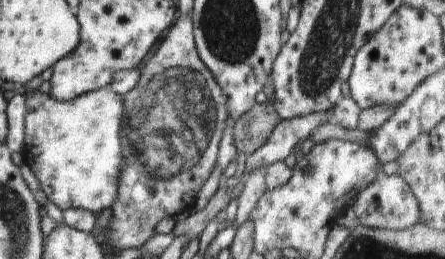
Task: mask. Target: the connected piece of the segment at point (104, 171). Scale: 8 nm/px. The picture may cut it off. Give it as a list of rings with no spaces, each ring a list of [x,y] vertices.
[[[110,87],[101,88],[95,91],[81,94],[78,98],[69,101],[56,100],[50,94],[44,94],[38,91],[32,92],[26,96],[26,112],[24,117],[24,145],[26,152],[23,154],[23,162],[29,165],[29,169],[33,171],[35,177],[39,180],[40,188],[45,192],[49,201],[52,201],[61,210],[69,208],[83,208],[87,211],[92,211],[94,214],[103,209],[111,207],[114,199],[117,197],[118,177],[122,171],[122,115],[124,114],[122,106],[122,95],[115,93]]]

